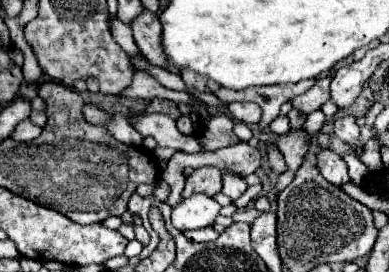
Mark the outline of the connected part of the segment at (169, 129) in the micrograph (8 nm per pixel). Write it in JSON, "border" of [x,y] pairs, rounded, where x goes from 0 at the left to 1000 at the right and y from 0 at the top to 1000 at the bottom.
{"border":[[[386,419],[344,441],[344,471],[365,500],[396,500],[406,537],[432,537],[478,566],[524,559],[519,522],[504,500],[478,500],[452,471],[452,449],[422,419]]]}

